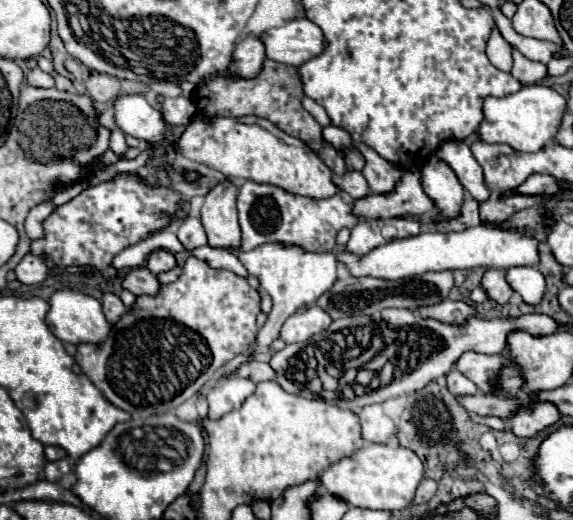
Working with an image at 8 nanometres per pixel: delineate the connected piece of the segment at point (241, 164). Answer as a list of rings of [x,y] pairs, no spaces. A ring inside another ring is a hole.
[[[195,118],[179,138],[177,148],[189,160],[203,162],[209,168],[223,172],[227,178],[275,184],[287,192],[309,198],[331,198],[339,194],[339,188],[331,184],[333,170],[319,158],[319,154],[303,144],[303,140],[285,134],[265,118],[213,118],[211,122]]]

